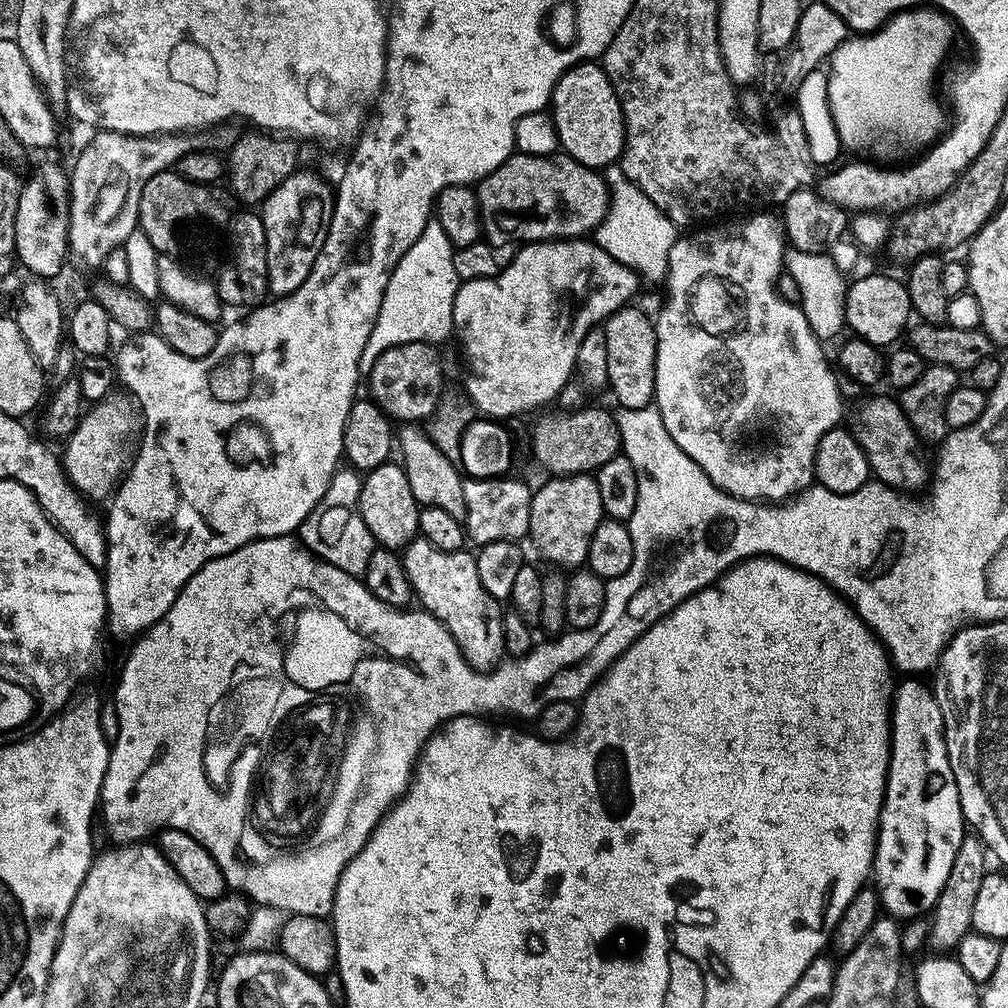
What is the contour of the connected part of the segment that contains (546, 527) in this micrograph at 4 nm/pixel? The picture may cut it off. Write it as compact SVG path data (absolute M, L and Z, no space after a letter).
M553 475L533 491L530 502L530 526L527 539L557 569L576 570L588 559L590 538L605 519L602 498L598 495L595 475Z

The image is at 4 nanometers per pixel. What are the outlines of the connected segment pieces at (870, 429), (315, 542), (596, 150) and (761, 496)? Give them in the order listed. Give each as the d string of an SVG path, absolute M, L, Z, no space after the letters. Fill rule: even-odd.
M866 396L856 404L861 403L852 412L850 431L852 437L858 442L858 446L862 446L866 454L871 475L879 483L889 484L892 488L919 489L916 487L925 483L930 472L927 465L924 466L920 461L922 444L916 431L910 426L906 414L893 397L891 400L888 396Z
M356 470L344 471L336 471L326 494L322 494L314 510L310 510L310 514L305 518L302 543L327 564L338 566L338 570L346 570L346 574L351 576L363 577L366 566L370 564L370 554L378 545L360 513L361 473Z
M581 62L575 64L569 72L562 74L562 78L556 83L556 88L552 92L550 115L560 139L560 148L576 159L578 163L582 163L588 168L602 170L607 166L615 165L623 156L624 110L622 101L616 87L612 85L610 78L599 63Z
M760 210L756 216L748 216L745 220L736 220L733 224L720 224L717 228L700 228L697 232L692 232L689 236L684 234L677 235L674 246L670 250L670 258L668 259L668 275L666 277L666 285L668 284L668 297L664 300L664 305L660 308L660 313L655 313L654 323L656 326L656 395L654 397L654 406L662 414L662 422L666 422L666 430L670 434L670 438L674 438L674 442L678 442L679 448L690 458L694 458L694 462L698 462L698 466L702 466L702 470L722 491L738 497L739 500L754 500L757 502L783 502L794 496L797 492L801 492L803 488L809 487L814 480L813 460L816 453L816 439L818 434L829 432L831 428L837 427L841 423L840 415L844 412L845 401L839 392L838 382L836 381L837 373L828 365L828 360L824 357L825 345L822 341L811 332L810 326L807 324L806 316L803 310L795 304L786 301L776 292L776 280L782 273L782 265L784 262L784 254L786 251L786 240L782 235L782 224L779 219L776 220L771 216L771 211ZM797 468L800 471L800 477L792 484L792 471Z

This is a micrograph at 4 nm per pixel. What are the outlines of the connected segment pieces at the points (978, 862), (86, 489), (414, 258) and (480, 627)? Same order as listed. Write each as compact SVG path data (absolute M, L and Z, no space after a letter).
M975 834L965 835L962 846L958 846L958 852L954 854L954 864L950 866L950 875L946 877L938 894L938 902L930 913L926 942L930 948L934 948L933 951L950 952L957 949L964 935L972 931L974 898L978 896L978 886L982 884L982 878L986 874L984 856L986 857L984 841Z
M93 403L89 407L92 409L89 412L87 409L81 415L76 428L67 437L68 445L62 451L62 463L68 480L81 496L93 501L100 500L103 496L104 499L111 497L126 468L124 439L128 436L128 416L118 405L108 403Z
M430 220L418 240L404 252L388 275L374 329L359 355L359 372L362 376L368 375L378 356L394 345L422 341L438 346L453 335L454 298L462 283L454 269L453 254L454 246L446 237L441 224Z
M417 538L403 549L402 559L412 595L417 601L420 599L419 607L446 626L470 667L479 672L490 672L499 666L506 656L502 604L486 594L486 588L478 578L475 555L468 550L438 550L438 546L430 546L430 542Z

